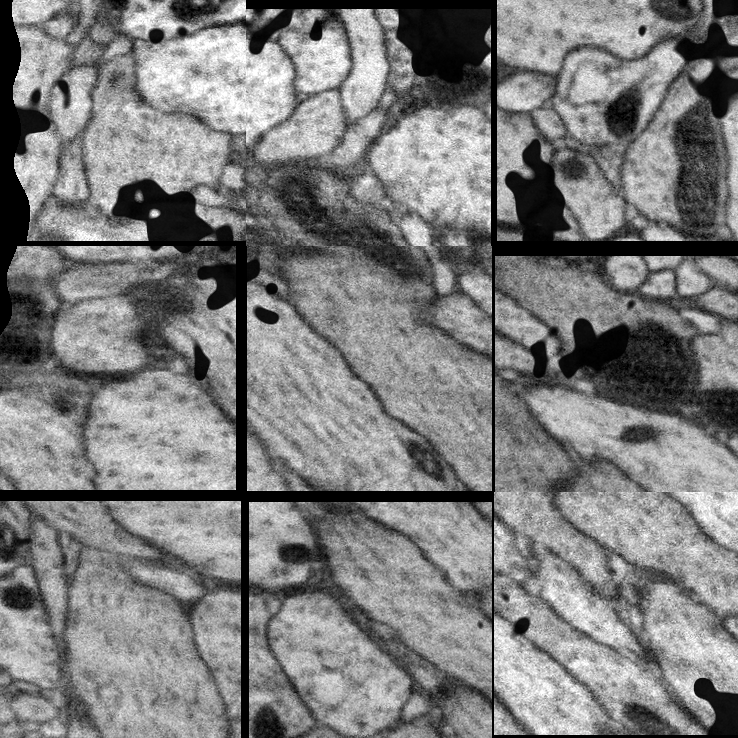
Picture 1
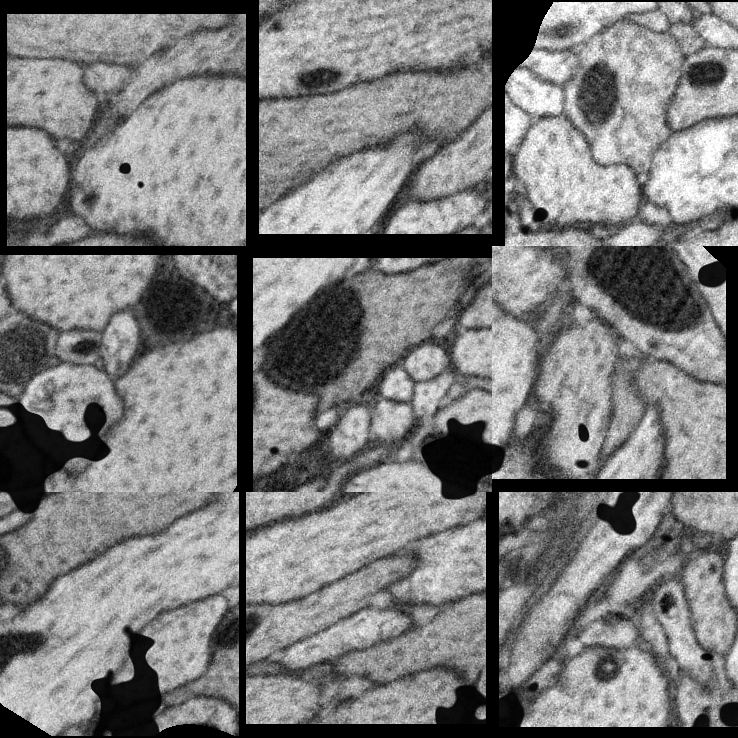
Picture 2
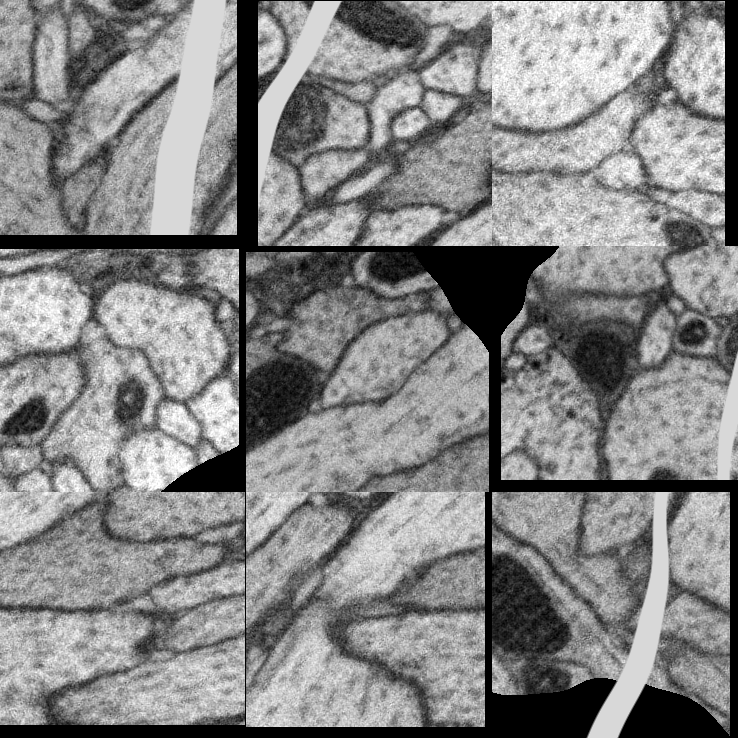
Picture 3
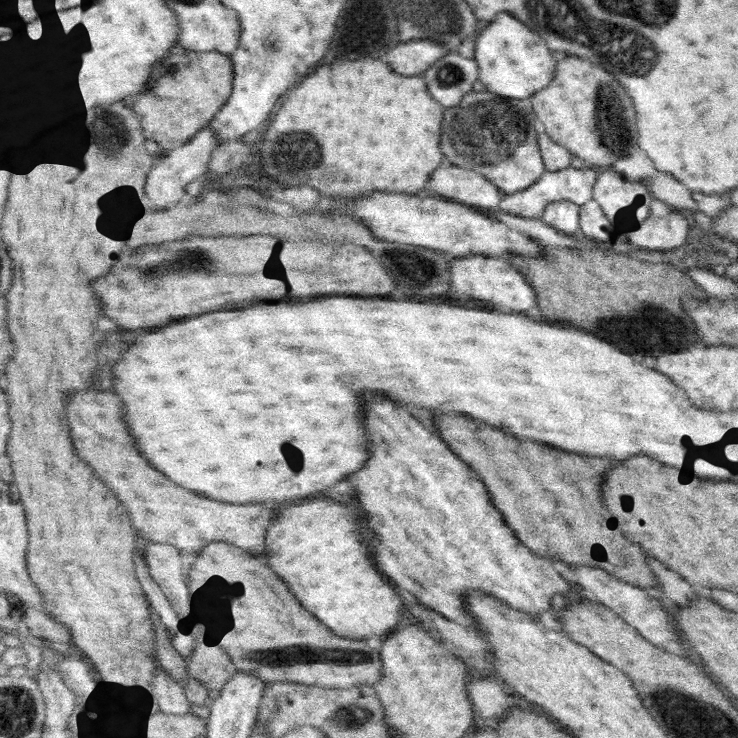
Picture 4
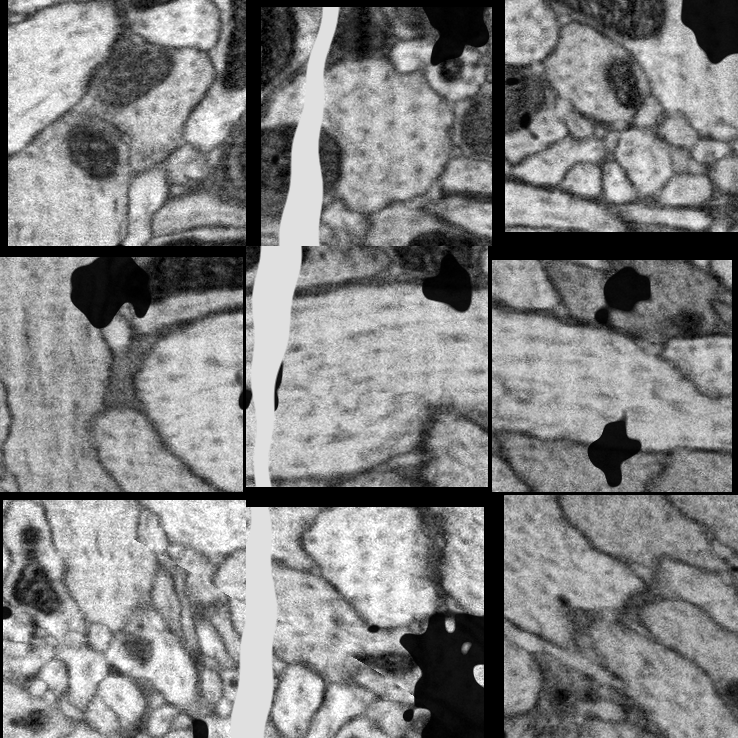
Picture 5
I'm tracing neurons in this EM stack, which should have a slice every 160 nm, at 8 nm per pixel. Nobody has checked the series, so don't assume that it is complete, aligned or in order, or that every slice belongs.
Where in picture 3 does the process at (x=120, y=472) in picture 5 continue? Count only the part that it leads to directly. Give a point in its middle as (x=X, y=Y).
(x=692, y=619)

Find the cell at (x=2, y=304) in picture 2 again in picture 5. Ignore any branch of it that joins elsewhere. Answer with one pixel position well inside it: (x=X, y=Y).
(x=477, y=178)

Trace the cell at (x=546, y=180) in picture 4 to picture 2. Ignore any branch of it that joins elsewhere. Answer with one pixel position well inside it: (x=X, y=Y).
(x=427, y=397)

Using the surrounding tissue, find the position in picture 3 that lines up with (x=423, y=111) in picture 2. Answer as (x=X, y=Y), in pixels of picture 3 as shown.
(x=352, y=578)

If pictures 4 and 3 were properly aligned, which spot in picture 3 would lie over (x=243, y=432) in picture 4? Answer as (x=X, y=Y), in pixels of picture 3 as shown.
(x=588, y=20)

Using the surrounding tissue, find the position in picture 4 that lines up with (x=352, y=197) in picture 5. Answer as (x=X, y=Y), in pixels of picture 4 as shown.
(x=326, y=202)

